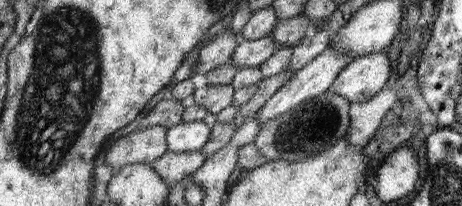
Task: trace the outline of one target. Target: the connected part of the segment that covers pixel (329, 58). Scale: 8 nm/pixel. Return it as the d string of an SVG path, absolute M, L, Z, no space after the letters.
M328 46L318 58L309 62L306 66L303 66L299 71L291 73L291 80L285 84L279 86L279 90L275 90L267 102L265 102L260 108L259 113L256 114L257 121L259 123L267 123L267 121L273 121L283 113L287 113L290 109L301 105L301 102L309 101L311 98L319 97L321 94L326 93L331 84L335 82L336 77L339 76L339 72L349 64L349 57L343 55L343 53L337 53L334 50L334 46Z

